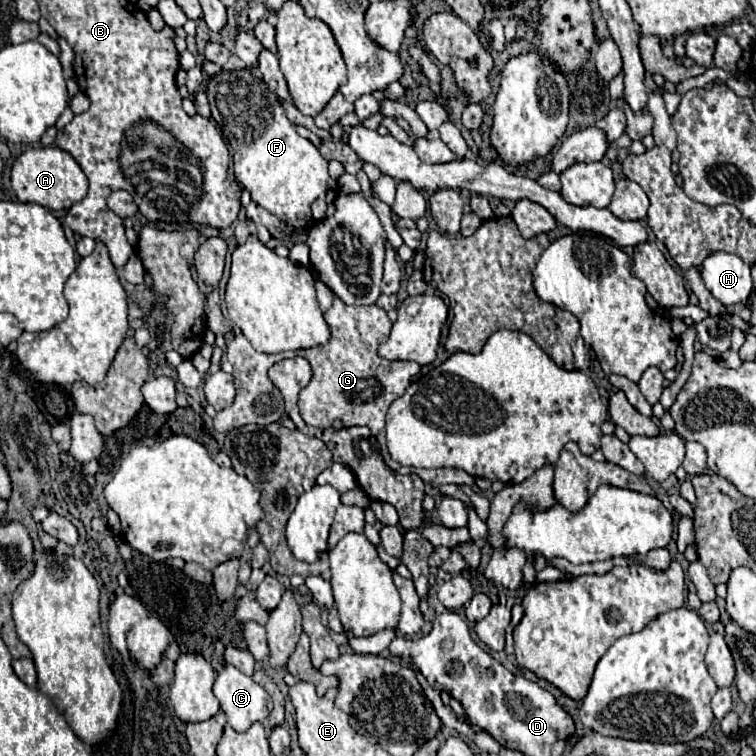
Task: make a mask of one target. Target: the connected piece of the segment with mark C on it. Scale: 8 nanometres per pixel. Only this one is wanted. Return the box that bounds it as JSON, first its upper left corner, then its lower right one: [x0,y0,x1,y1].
[213,666,273,732]

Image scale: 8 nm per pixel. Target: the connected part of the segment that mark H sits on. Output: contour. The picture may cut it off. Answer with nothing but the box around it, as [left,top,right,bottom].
[701,250,753,306]

